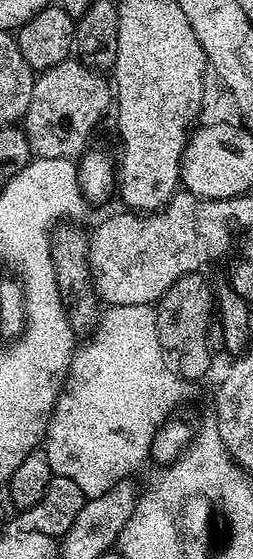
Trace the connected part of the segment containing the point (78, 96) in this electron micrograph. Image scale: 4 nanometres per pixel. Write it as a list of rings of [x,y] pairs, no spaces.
[[[67,59],[56,63],[56,67],[43,69],[35,76],[32,87],[32,99],[26,108],[24,118],[24,128],[26,138],[30,144],[30,151],[34,157],[44,159],[60,159],[69,157],[71,159],[81,158],[87,149],[91,148],[90,136],[94,133],[94,128],[102,121],[102,116],[106,113],[106,108],[112,105],[112,85],[106,81],[101,72],[97,69],[90,69],[77,59]]]

